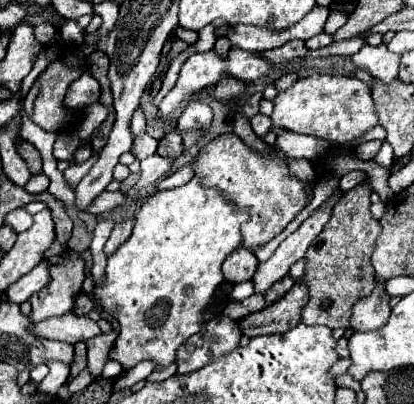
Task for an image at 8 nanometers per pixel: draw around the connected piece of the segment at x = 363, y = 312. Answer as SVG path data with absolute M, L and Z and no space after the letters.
M378 281L376 289L364 297L358 299L352 305L352 319L350 319L350 329L354 331L376 331L384 327L390 315L390 297L384 293L384 285Z

